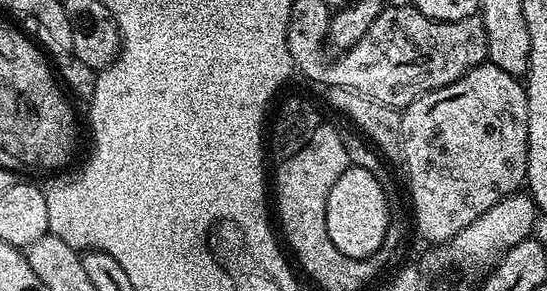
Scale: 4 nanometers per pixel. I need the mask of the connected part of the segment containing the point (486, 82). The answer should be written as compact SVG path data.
M484 63L473 67L461 79L449 83L440 89L421 95L413 103L409 103L401 113L401 135L403 136L403 161L407 165L407 185L411 188L411 205L415 208L415 229L427 241L446 243L469 227L473 219L485 215L489 207L496 205L503 197L516 192L527 180L527 144L529 143L529 111L527 110L527 91L524 82L518 77L509 75L509 71L501 71L501 67Z

